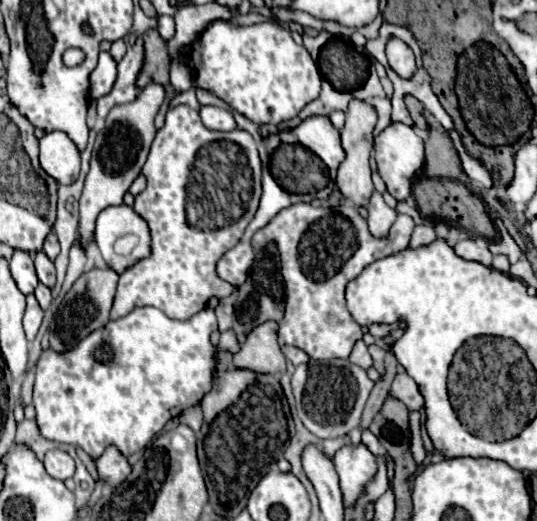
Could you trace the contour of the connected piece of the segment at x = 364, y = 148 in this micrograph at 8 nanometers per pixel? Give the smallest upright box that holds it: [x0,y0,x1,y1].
[336,99,378,205]

